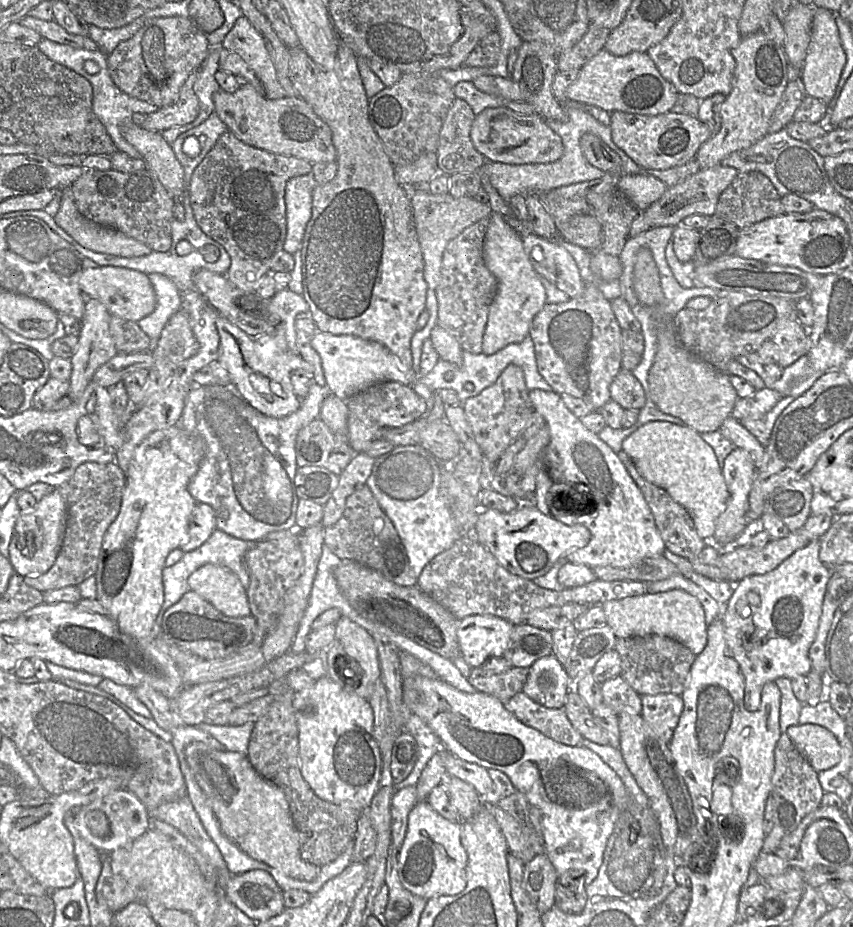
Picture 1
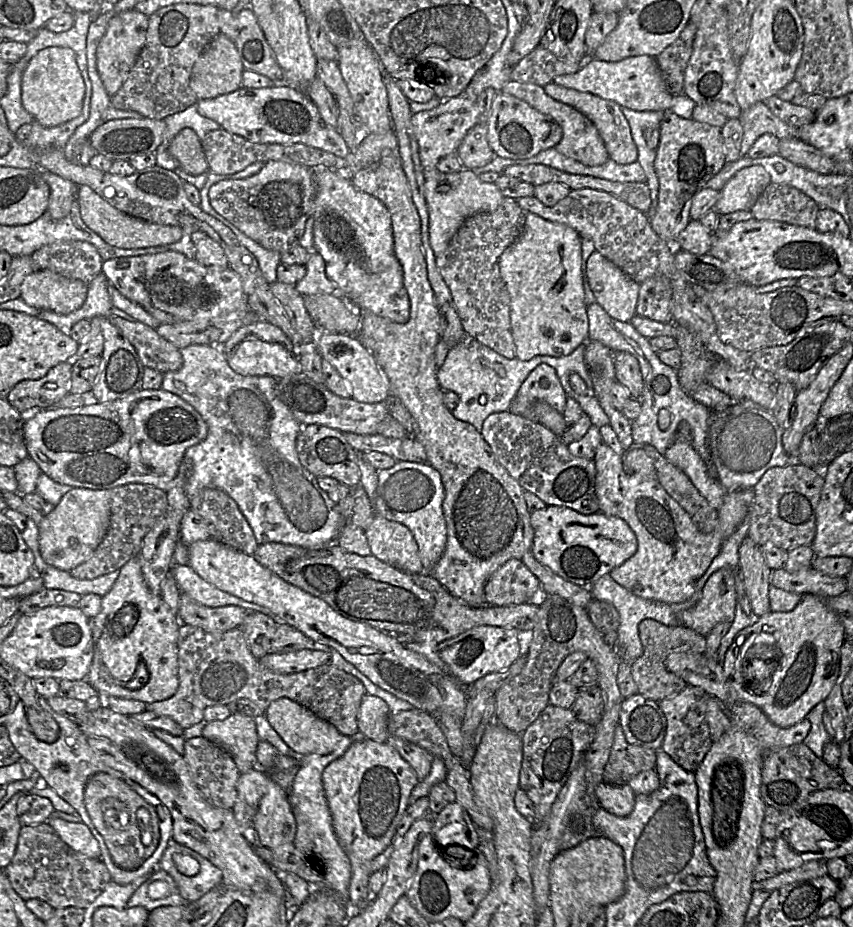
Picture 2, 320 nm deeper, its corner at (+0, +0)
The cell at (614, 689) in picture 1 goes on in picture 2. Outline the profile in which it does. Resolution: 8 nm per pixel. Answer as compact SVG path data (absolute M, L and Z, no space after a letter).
M636 693L622 700L619 725L630 744L657 750L664 740L667 719L657 701Z

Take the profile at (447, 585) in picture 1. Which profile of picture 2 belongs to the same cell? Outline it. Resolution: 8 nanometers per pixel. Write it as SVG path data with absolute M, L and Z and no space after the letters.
M512 558L489 577L484 592L487 606L518 605L535 600L541 585L521 560Z

